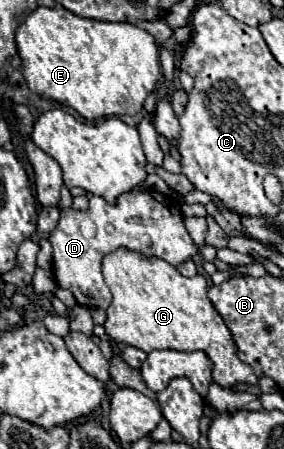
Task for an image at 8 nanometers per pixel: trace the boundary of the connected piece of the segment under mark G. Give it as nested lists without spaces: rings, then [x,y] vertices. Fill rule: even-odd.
[[[117,249],[103,259],[103,277],[113,293],[103,327],[115,343],[133,345],[145,353],[155,349],[205,351],[213,361],[213,381],[217,385],[225,389],[233,389],[237,383],[259,385],[255,371],[239,359],[231,331],[209,301],[205,277],[183,277],[167,261],[147,259],[129,249]]]

